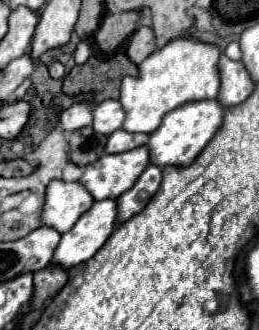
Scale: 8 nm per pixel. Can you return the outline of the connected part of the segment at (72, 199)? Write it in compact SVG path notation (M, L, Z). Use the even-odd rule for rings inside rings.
M53 180L45 192L45 206L41 214L43 224L55 228L59 234L65 234L93 202L93 196L81 182Z

